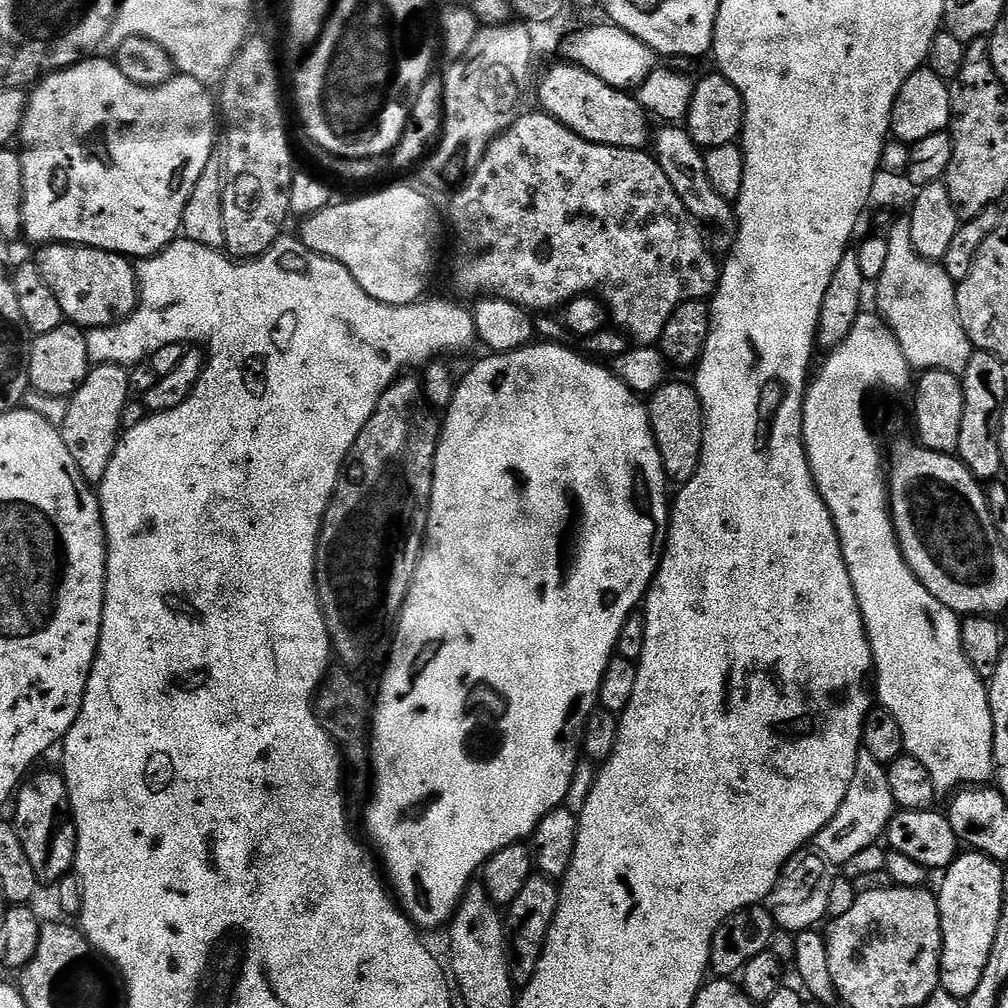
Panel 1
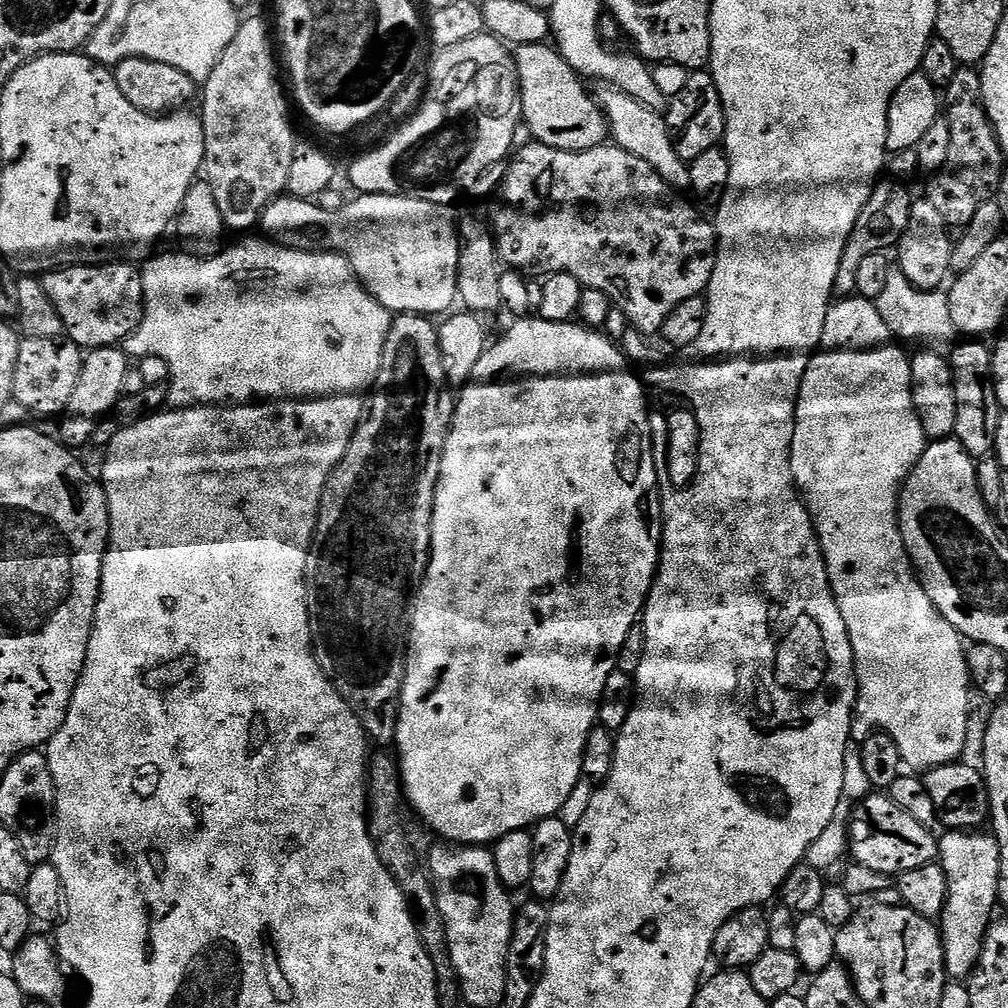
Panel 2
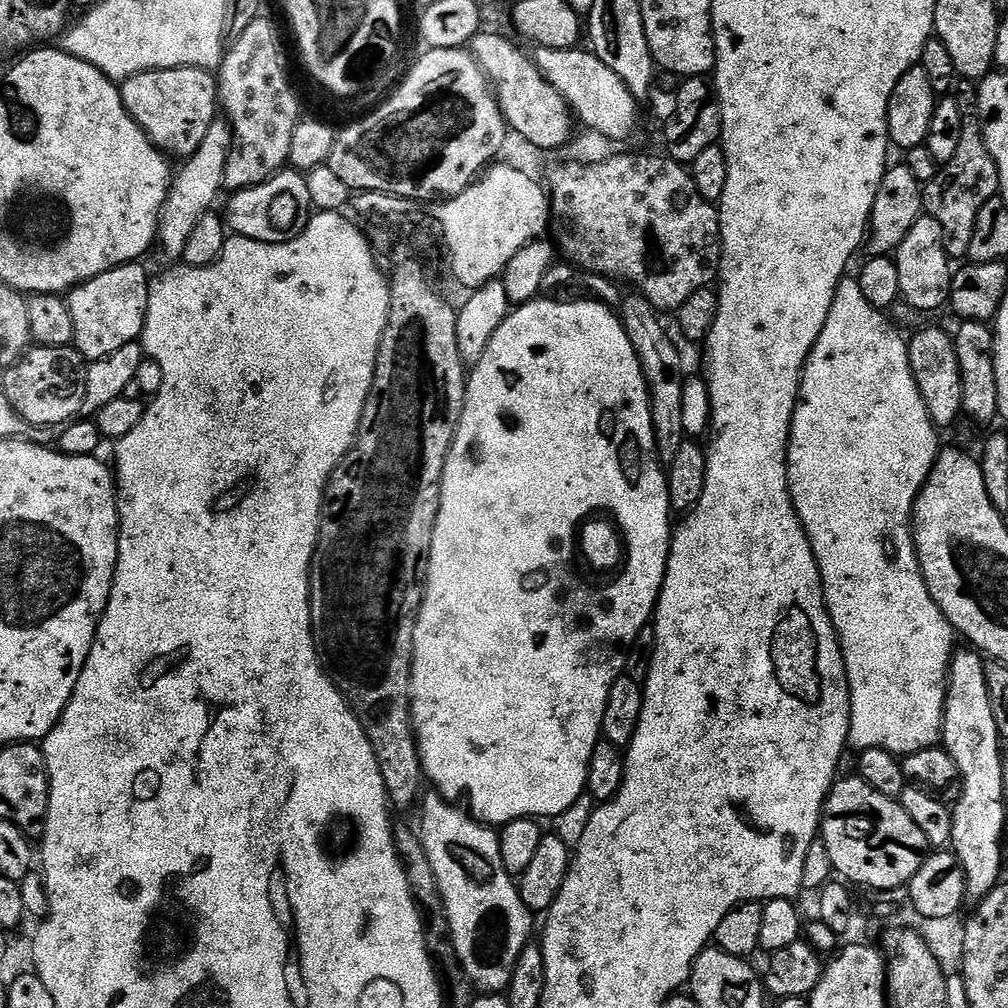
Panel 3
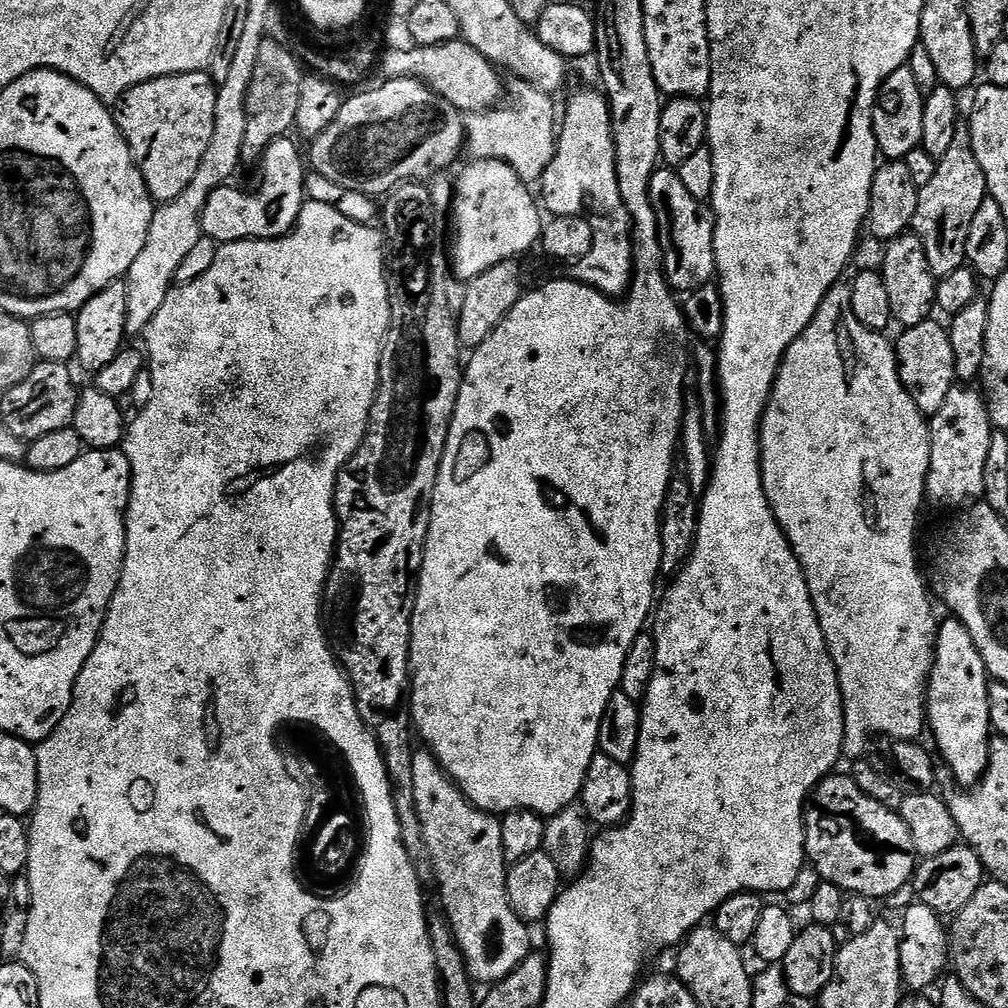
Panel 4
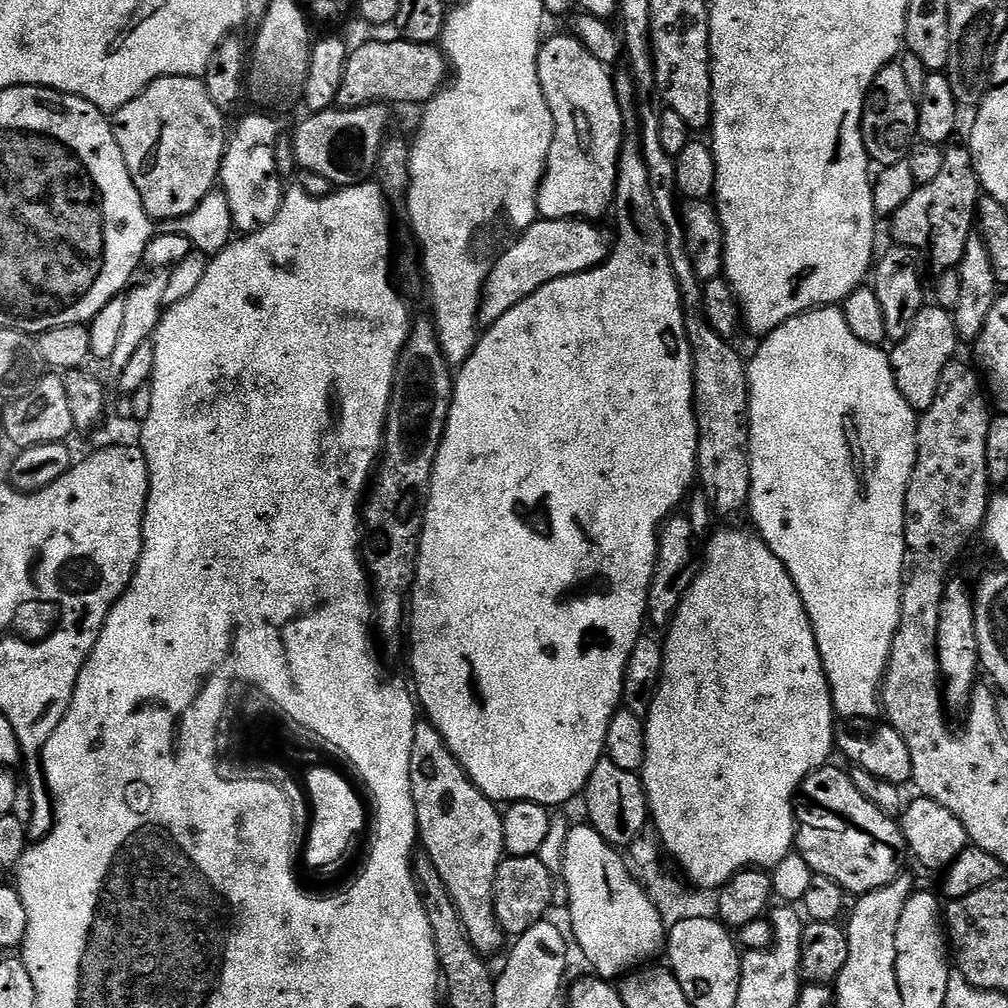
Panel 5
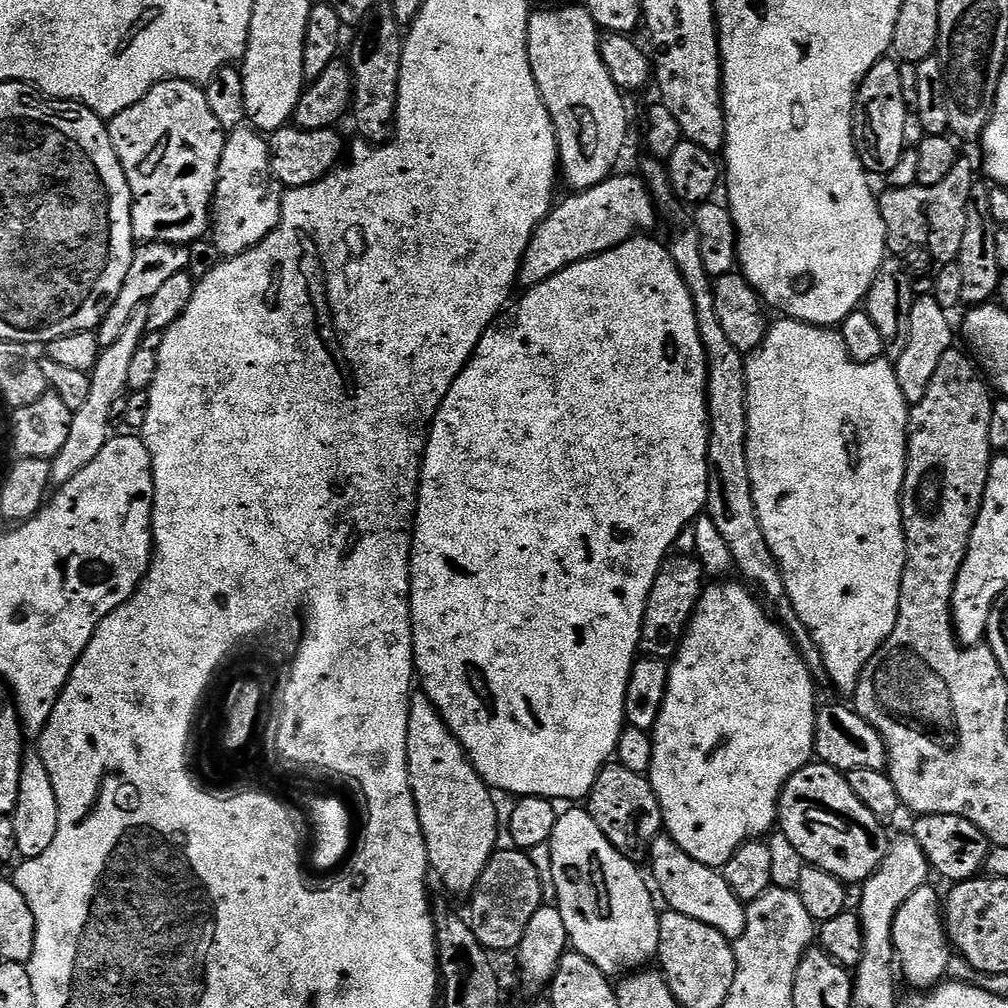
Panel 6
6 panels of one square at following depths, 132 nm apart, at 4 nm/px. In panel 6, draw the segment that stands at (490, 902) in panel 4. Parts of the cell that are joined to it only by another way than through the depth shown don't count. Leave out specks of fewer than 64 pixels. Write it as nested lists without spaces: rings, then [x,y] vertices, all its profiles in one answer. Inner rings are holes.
[[[423,690],[417,691],[410,699],[406,754],[410,786],[418,810],[420,829],[426,842],[431,871],[435,879],[437,876],[450,891],[471,894],[476,888],[478,878],[482,878],[482,870],[486,870],[486,862],[490,862],[492,853],[497,851],[496,839],[502,836],[502,816],[496,813],[496,804],[492,801],[493,789],[476,773],[458,738],[448,729],[442,714]]]

